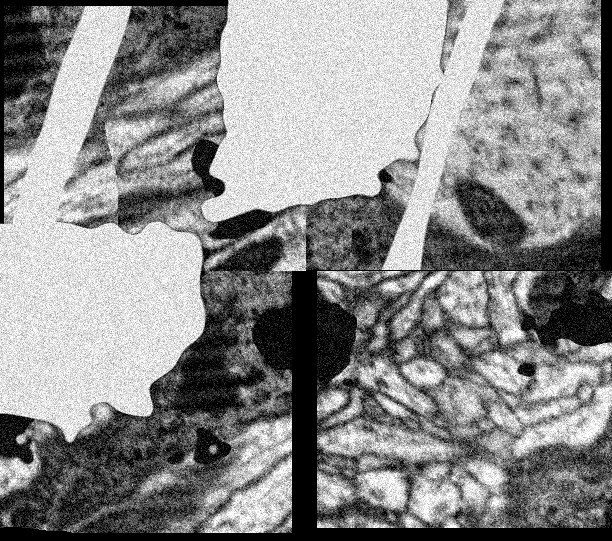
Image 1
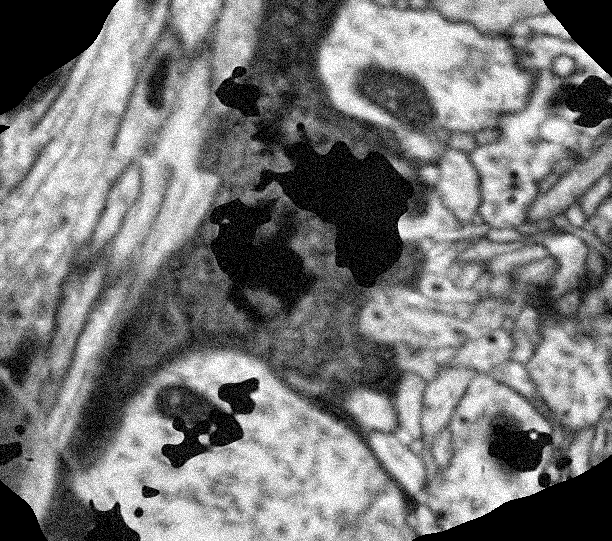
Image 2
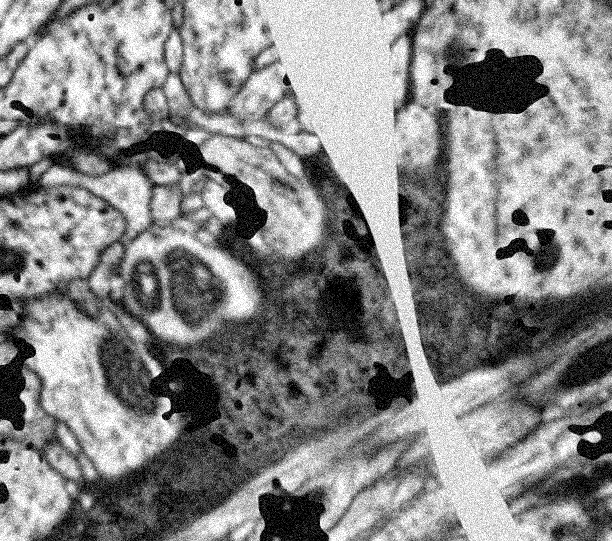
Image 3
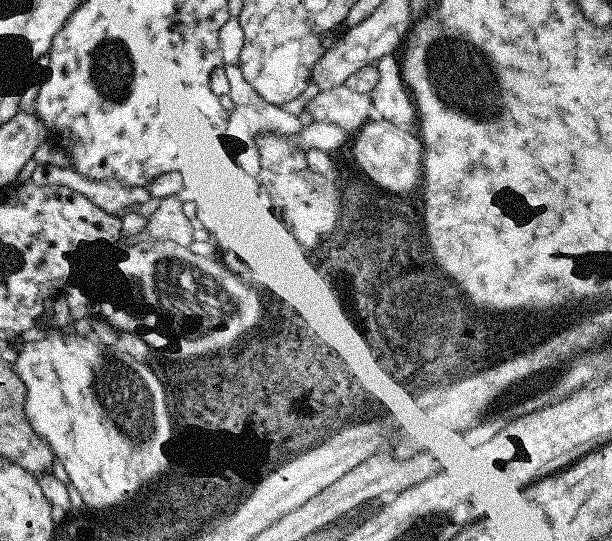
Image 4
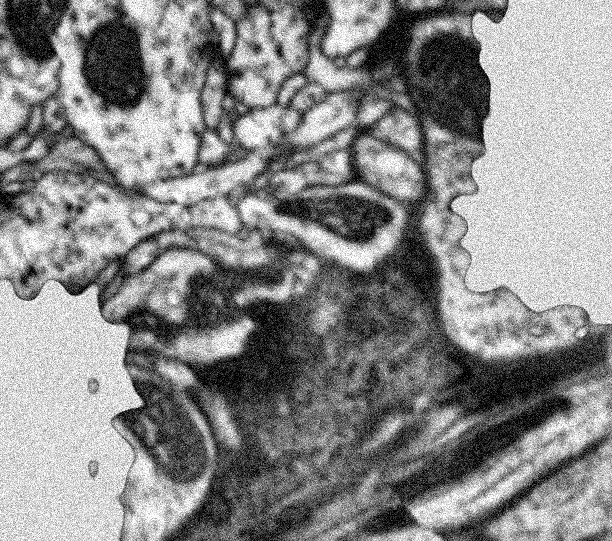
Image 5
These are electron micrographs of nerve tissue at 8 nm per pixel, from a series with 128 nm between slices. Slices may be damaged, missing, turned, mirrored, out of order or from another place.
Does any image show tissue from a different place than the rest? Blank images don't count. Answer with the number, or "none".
none

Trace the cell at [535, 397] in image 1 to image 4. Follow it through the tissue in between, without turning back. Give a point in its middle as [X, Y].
[381, 35]

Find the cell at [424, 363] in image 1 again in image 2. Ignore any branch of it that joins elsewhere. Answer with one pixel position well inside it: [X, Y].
[458, 189]

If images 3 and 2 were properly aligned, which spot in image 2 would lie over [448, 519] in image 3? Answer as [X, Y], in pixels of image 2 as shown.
[59, 169]

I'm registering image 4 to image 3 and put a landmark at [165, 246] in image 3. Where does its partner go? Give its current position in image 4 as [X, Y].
[154, 250]

